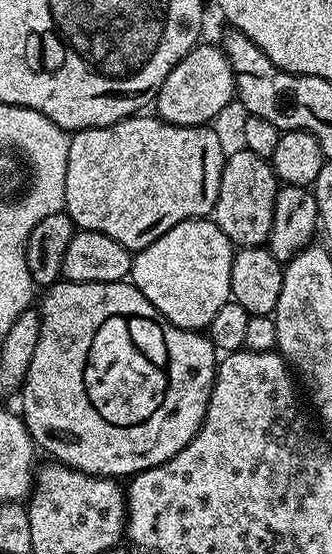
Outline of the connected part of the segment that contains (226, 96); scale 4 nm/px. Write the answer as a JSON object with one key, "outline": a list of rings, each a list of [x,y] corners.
{"outline":[[[196,44],[169,72],[169,76],[154,91],[154,113],[174,126],[205,126],[215,119],[227,104],[237,98],[235,77],[229,60],[218,45]]]}

